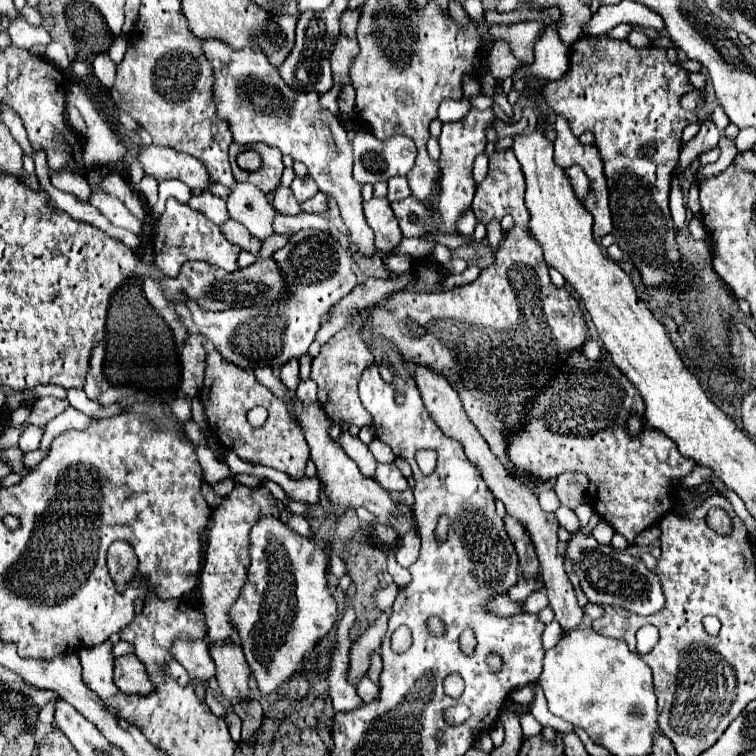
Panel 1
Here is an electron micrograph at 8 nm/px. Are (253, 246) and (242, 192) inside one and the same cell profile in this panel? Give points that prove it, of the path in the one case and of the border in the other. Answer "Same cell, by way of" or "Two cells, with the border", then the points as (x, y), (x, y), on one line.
Two cells, with the border (230, 219), (236, 220), (239, 224), (245, 226), (253, 236), (262, 241)

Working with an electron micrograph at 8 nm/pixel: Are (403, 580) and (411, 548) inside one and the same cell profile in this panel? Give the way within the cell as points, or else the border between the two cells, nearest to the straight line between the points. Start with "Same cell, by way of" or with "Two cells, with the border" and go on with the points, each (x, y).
Two cells, with the border (393, 552), (396, 556), (396, 561), (398, 562), (398, 564), (400, 564), (402, 568), (408, 569)

